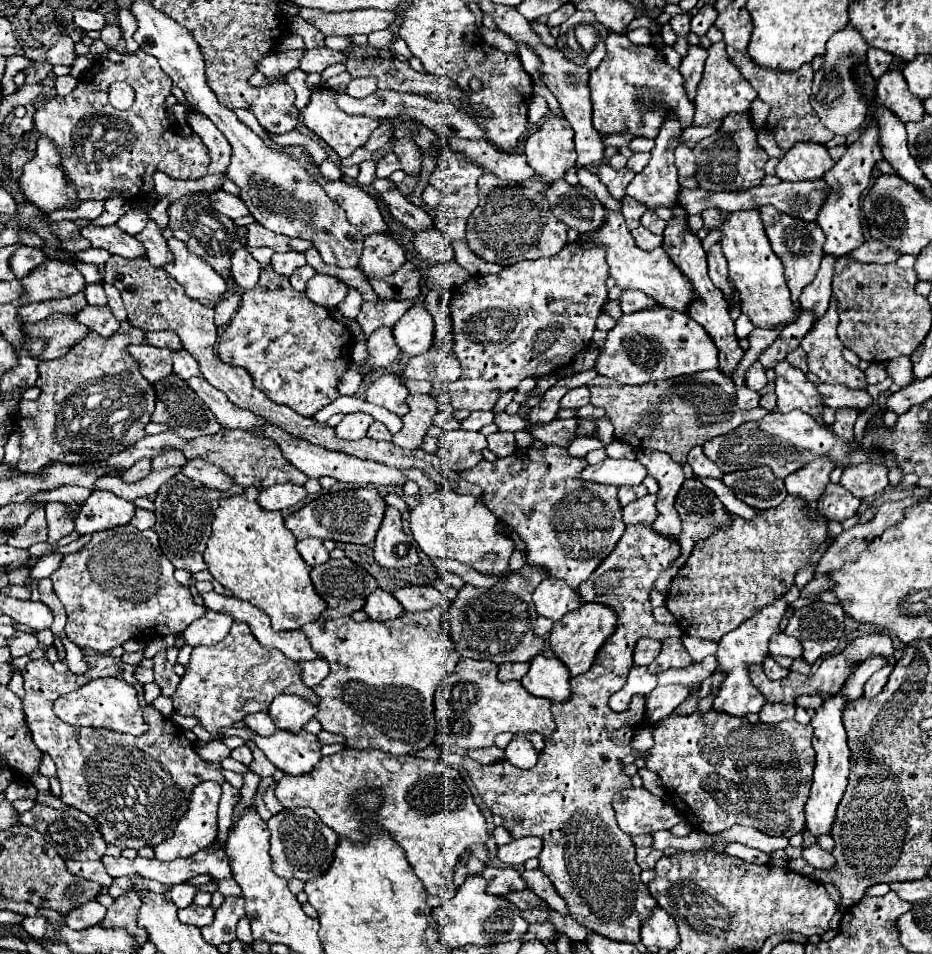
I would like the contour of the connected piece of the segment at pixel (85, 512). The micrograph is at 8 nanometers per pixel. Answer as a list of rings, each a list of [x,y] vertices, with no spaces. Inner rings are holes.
[[[94,490],[90,498],[80,506],[80,514],[76,516],[74,524],[78,534],[94,534],[114,526],[124,526],[132,520],[132,516],[132,502],[122,500],[112,492]]]

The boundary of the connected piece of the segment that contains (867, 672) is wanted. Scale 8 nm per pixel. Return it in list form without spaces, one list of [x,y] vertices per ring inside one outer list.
[[[874,656],[874,658],[868,658],[868,660],[860,662],[860,666],[856,666],[856,670],[850,674],[850,678],[846,680],[846,684],[842,686],[844,694],[848,694],[850,700],[856,700],[856,698],[864,696],[864,684],[884,664],[886,664],[886,660],[882,656]]]

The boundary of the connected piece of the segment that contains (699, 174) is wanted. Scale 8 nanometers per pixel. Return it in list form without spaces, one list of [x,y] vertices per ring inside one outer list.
[[[732,112],[722,120],[722,126],[712,136],[694,146],[698,170],[694,174],[698,186],[708,192],[744,192],[762,184],[764,164],[768,154],[756,142],[756,128],[748,114]]]

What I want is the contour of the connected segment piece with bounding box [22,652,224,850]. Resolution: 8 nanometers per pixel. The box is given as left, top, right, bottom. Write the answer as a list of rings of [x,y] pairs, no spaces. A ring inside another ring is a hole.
[[[102,652],[84,656],[84,660],[88,662],[88,670],[84,674],[74,674],[72,670],[56,672],[46,656],[40,660],[30,660],[22,670],[26,690],[22,704],[28,726],[32,730],[32,738],[36,746],[44,754],[48,754],[58,768],[58,780],[62,786],[60,800],[94,818],[108,844],[114,844],[122,850],[156,846],[172,836],[176,822],[188,808],[190,792],[198,782],[224,782],[220,764],[204,762],[196,754],[194,746],[184,738],[182,730],[144,700],[142,684],[134,678],[136,666],[130,666],[116,656]],[[102,676],[126,680],[138,690],[138,702],[144,712],[144,720],[148,722],[148,732],[144,732],[142,736],[98,732],[94,728],[68,726],[60,722],[60,718],[56,718],[56,714],[52,712],[56,698]]]

